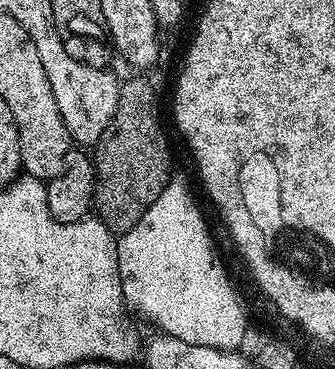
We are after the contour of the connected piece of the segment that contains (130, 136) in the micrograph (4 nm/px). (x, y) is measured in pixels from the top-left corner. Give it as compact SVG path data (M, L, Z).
M134 74L131 80L123 79L118 90L118 105L112 122L104 130L102 137L92 148L92 159L94 161L94 174L96 184L94 190L93 211L97 219L106 225L109 232L115 237L122 237L152 206L154 199L160 195L172 179L170 173L170 146L166 140L166 132L162 129L162 116L158 113L158 96L154 88L145 80L145 75Z

